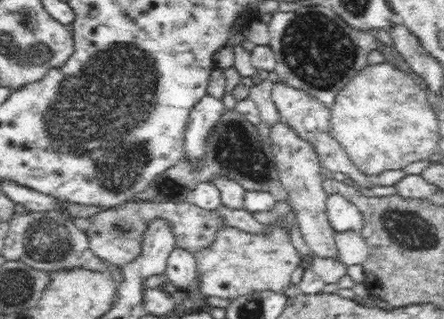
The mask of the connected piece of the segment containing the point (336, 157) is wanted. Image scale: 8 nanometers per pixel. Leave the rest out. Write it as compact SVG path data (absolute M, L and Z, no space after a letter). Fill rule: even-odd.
M282 82L273 83L271 89L271 98L279 111L279 116L298 137L306 143L309 143L319 157L320 164L330 169L332 174L348 177L358 188L367 188L371 186L396 186L403 181L408 173L402 170L388 171L379 177L362 176L361 172L352 164L348 157L342 155L342 149L337 141L331 136L330 118L331 110L321 105L313 97L310 97L305 91L294 89Z

